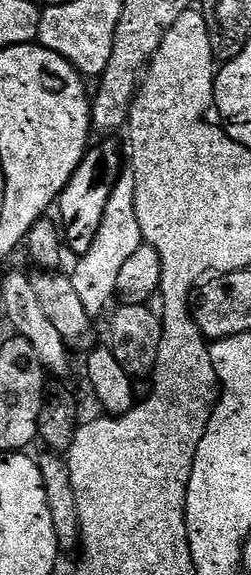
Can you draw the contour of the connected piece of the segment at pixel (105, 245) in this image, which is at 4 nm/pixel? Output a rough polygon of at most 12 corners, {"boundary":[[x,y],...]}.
{"boundary":[[122,168],[91,251],[71,270],[91,318],[114,304],[142,244],[135,175]]}

